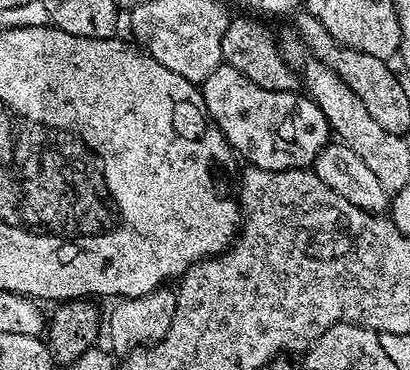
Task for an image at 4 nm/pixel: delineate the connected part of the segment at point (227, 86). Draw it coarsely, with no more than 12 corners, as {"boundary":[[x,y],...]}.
{"boundary":[[222,63],[199,85],[253,168],[315,165],[330,143],[307,94],[262,90]]}

